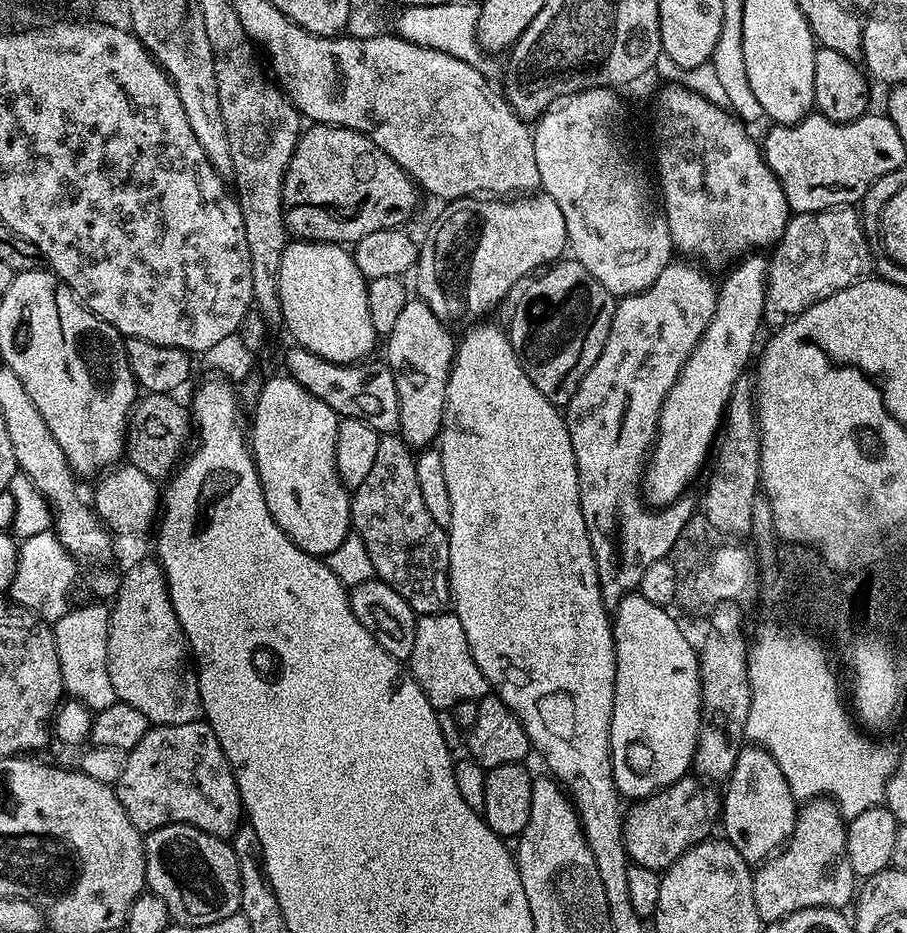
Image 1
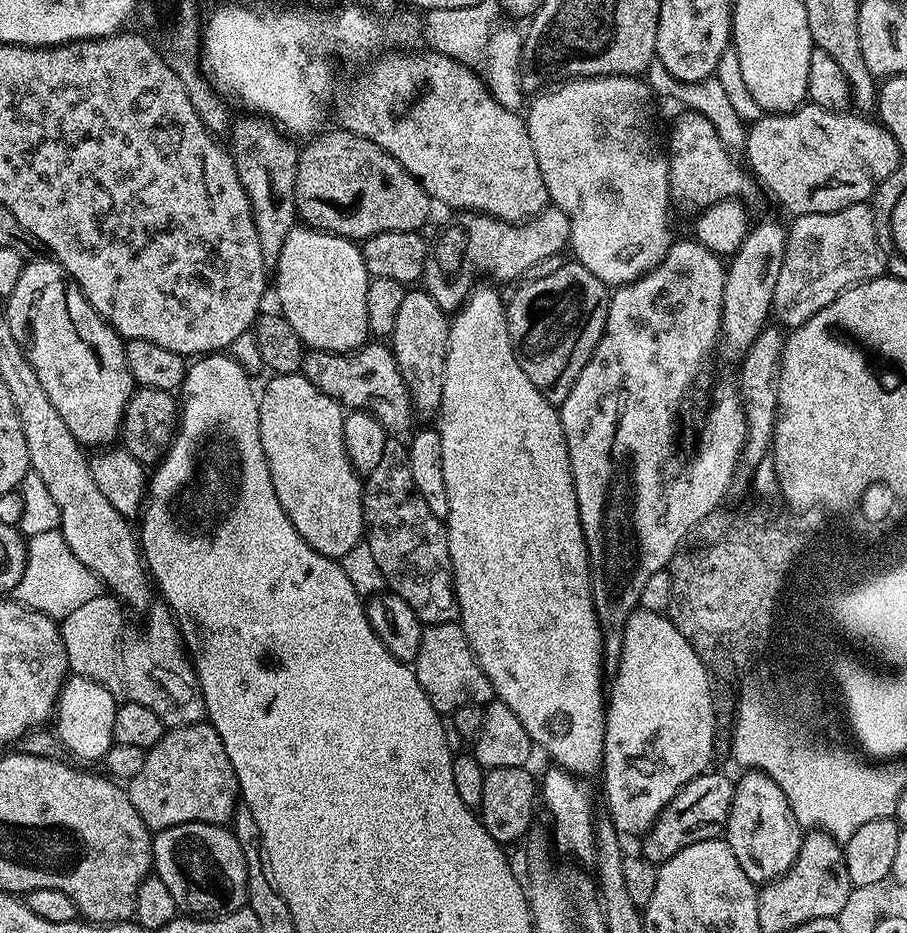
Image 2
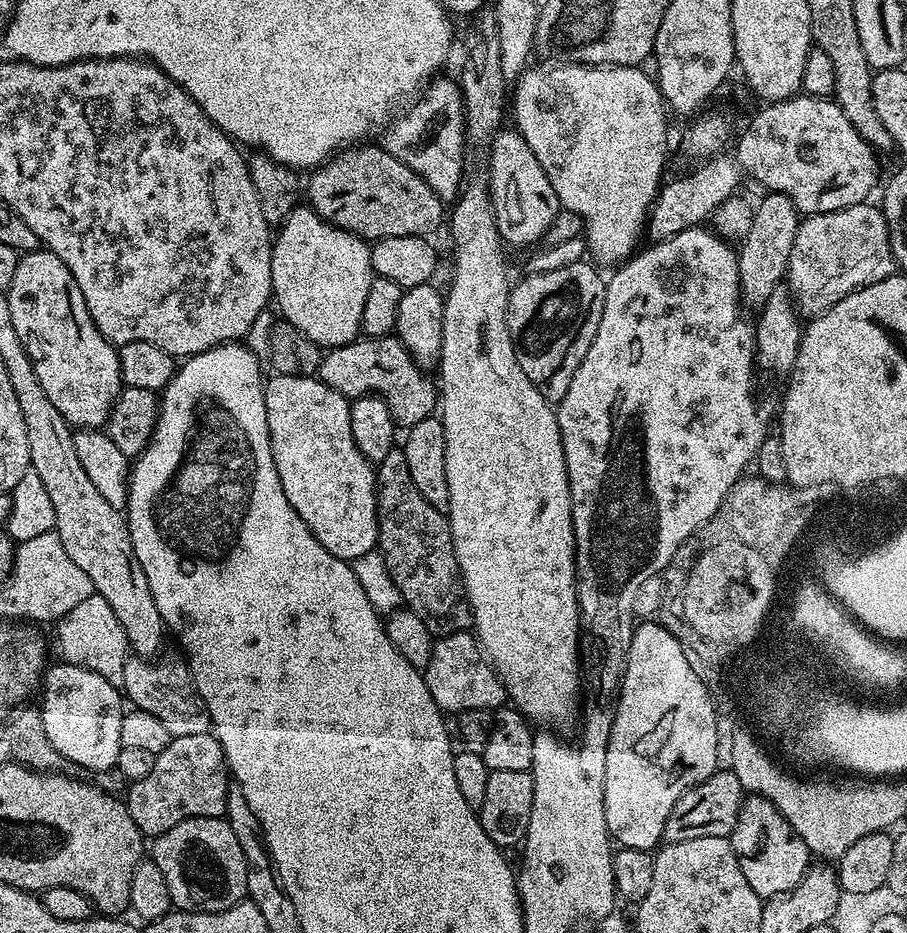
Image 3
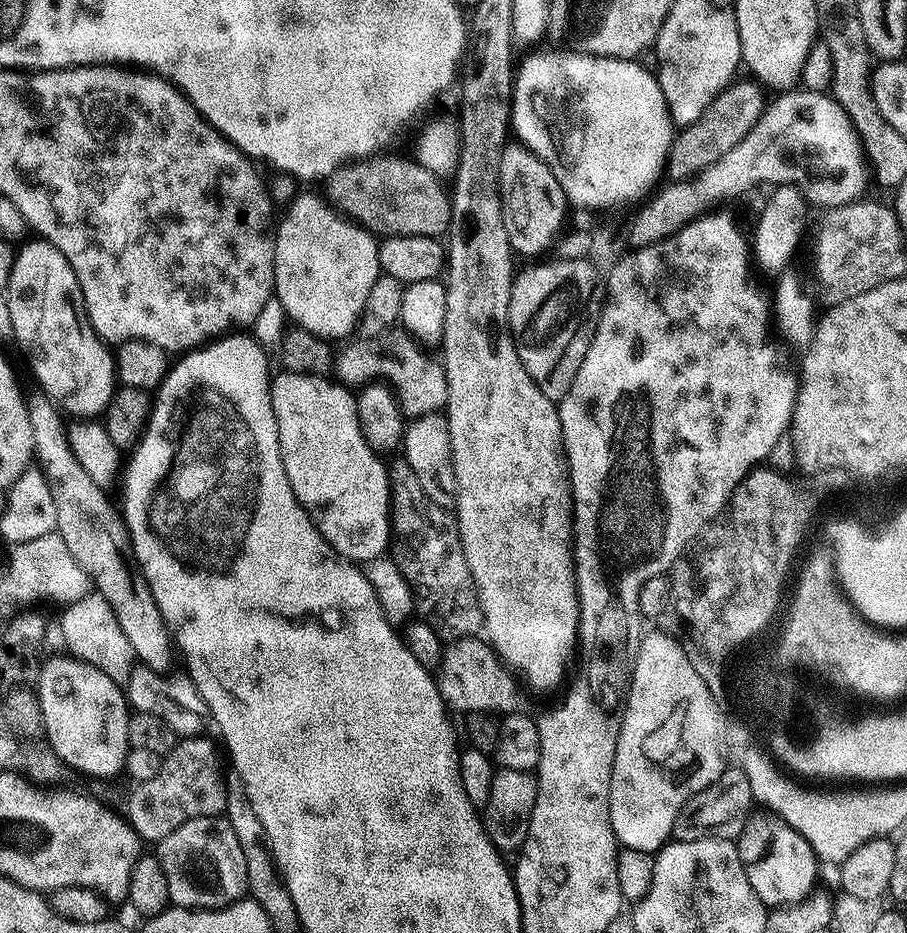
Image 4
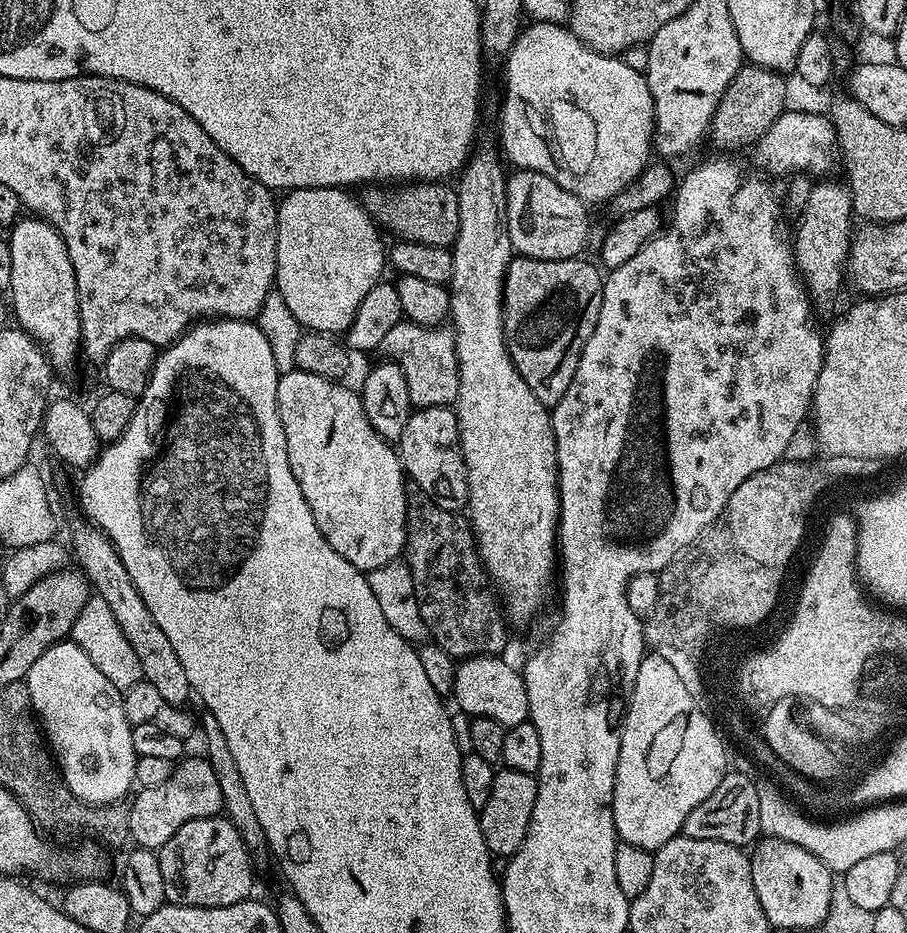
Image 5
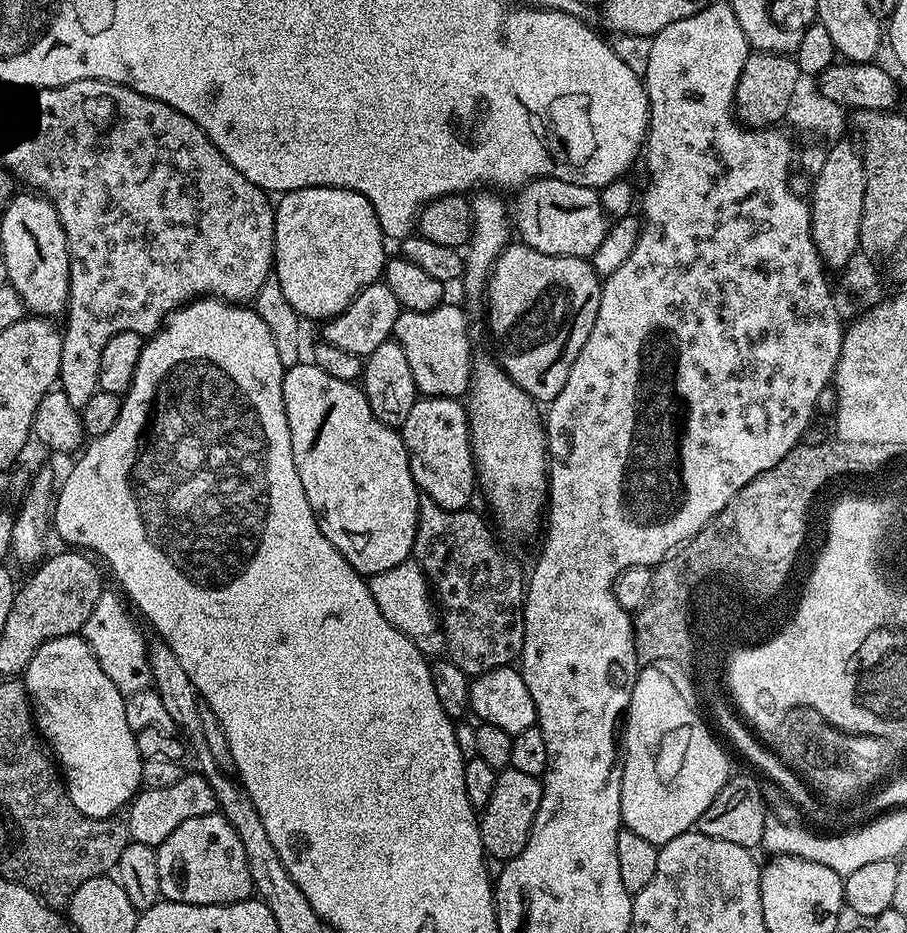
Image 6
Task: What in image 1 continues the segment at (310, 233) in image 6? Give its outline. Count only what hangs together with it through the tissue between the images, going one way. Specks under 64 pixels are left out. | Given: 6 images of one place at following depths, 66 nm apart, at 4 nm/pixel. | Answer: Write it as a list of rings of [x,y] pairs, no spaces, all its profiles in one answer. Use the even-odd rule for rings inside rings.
[[[293,239],[286,246],[286,250],[282,254],[282,270],[280,271],[280,301],[282,302],[282,314],[284,315],[283,327],[288,327],[288,332],[293,336],[295,343],[299,347],[310,350],[314,354],[318,354],[322,358],[326,358],[335,364],[354,364],[362,360],[369,359],[373,355],[372,352],[378,343],[378,337],[374,330],[374,322],[370,322],[370,306],[366,306],[366,290],[368,289],[368,281],[365,280],[363,274],[358,270],[355,255],[347,247],[338,244],[323,244],[317,240]]]

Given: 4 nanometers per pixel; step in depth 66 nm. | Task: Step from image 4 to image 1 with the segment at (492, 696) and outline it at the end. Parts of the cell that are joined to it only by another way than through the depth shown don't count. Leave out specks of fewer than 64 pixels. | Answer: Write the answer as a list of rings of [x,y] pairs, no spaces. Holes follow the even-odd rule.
[[[455,611],[439,612],[417,619],[414,650],[408,656],[407,663],[412,677],[420,683],[420,689],[437,710],[451,710],[463,700],[479,702],[489,695],[488,680],[482,670],[478,670],[478,662],[474,662],[474,654],[466,642],[466,630],[462,630],[462,622],[456,617]]]

